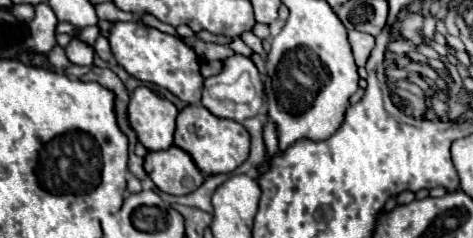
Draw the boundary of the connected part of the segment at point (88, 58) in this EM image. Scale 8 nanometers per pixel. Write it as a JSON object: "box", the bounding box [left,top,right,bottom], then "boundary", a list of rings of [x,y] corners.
{"box":[66,37,94,65],"boundary":[[[72,37],[70,45],[66,47],[66,55],[72,63],[76,65],[92,65],[92,59],[94,59],[94,47],[84,43],[82,39],[78,37]]]}

